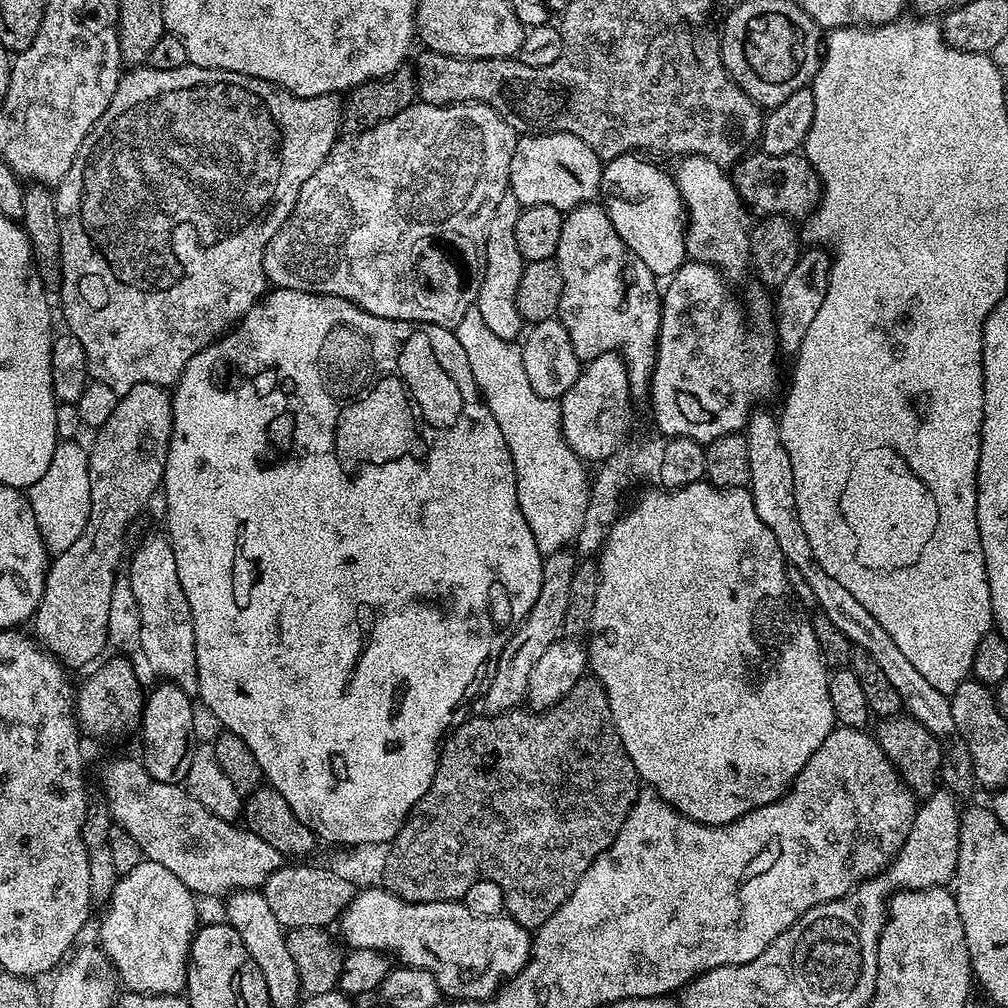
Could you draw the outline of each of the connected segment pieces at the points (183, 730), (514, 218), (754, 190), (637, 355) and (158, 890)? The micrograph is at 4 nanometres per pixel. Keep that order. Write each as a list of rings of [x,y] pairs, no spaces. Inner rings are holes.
[[[167,682],[157,683],[153,692],[147,693],[144,717],[140,720],[138,736],[144,739],[142,763],[150,778],[167,784],[183,785],[188,779],[194,751],[192,739],[196,736],[196,712],[192,709],[193,697],[178,686]]]
[[[511,190],[502,198],[498,198],[498,206],[494,206],[494,214],[490,214],[490,222],[486,226],[484,273],[474,305],[478,314],[482,314],[482,322],[486,322],[489,330],[498,334],[503,340],[511,341],[515,341],[521,335],[520,327],[522,327],[516,295],[518,282],[522,282],[526,262],[518,250],[518,241],[514,235],[514,226],[518,226],[521,211],[522,206],[518,198],[514,198]]]
[[[762,150],[753,151],[734,165],[730,175],[741,196],[741,202],[757,213],[757,217],[787,216],[789,218],[807,218],[816,211],[820,202],[820,179],[808,165],[803,155],[791,152],[771,156]]]
[[[600,202],[579,204],[566,213],[554,259],[562,274],[562,298],[558,319],[562,326],[566,326],[566,334],[570,334],[570,346],[574,346],[576,357],[581,362],[587,362],[607,352],[619,352],[624,358],[624,365],[628,367],[628,384],[633,393],[647,393],[656,365],[656,344],[660,341],[662,292],[659,287],[656,289],[657,276],[640,260],[630,259],[626,242],[618,238],[618,230],[614,230],[608,211]]]
[[[147,858],[141,860],[138,866],[134,866],[134,870],[123,873],[117,879],[114,886],[114,894],[103,909],[103,912],[105,912],[104,917],[100,920],[100,941],[98,941],[98,944],[114,967],[119,983],[125,989],[140,992],[144,996],[179,996],[185,991],[188,983],[188,951],[192,945],[192,937],[195,936],[198,927],[198,921],[196,921],[196,903],[198,903],[197,897],[181,880],[174,878],[174,874],[170,874],[170,870],[166,870],[166,866],[158,866],[158,862]]]

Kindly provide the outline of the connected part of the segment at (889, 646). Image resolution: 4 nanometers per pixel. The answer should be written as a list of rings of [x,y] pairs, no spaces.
[[[762,408],[757,409],[750,415],[744,433],[749,447],[751,474],[748,489],[754,498],[754,510],[757,511],[759,520],[770,526],[785,563],[789,567],[798,569],[807,585],[813,590],[815,607],[824,612],[826,618],[830,618],[830,622],[834,622],[834,626],[838,626],[838,630],[842,630],[842,634],[846,634],[846,638],[852,641],[859,651],[870,654],[870,658],[878,662],[879,668],[886,673],[887,680],[894,685],[894,690],[898,690],[898,698],[902,698],[904,703],[903,711],[918,722],[922,722],[922,726],[926,726],[926,730],[934,734],[942,750],[940,779],[943,787],[957,798],[970,795],[972,788],[977,787],[974,762],[970,758],[966,738],[958,734],[958,725],[954,722],[954,714],[950,711],[952,701],[949,693],[930,686],[930,682],[926,682],[926,678],[922,678],[922,674],[914,670],[906,654],[902,654],[902,650],[894,646],[894,638],[890,638],[890,634],[886,634],[886,630],[878,626],[878,621],[872,617],[870,610],[866,610],[866,606],[856,601],[843,586],[838,586],[838,582],[834,582],[834,578],[830,578],[826,570],[822,570],[822,566],[818,566],[817,560],[814,559],[813,547],[807,541],[806,530],[798,519],[797,503],[794,501],[794,474],[790,456],[782,445],[777,417]]]

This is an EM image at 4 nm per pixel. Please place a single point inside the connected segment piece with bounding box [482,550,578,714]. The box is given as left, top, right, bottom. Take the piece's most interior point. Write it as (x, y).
(507, 688)

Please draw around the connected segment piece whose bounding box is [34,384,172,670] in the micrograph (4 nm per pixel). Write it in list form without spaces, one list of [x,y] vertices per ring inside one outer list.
[[[139,384],[131,388],[129,392],[123,393],[119,397],[114,412],[110,414],[110,418],[106,419],[104,425],[97,427],[94,434],[92,444],[88,448],[88,469],[90,470],[90,518],[86,518],[86,526],[82,530],[82,534],[78,534],[78,542],[74,542],[74,546],[70,546],[70,550],[62,550],[55,553],[54,559],[49,563],[48,573],[46,574],[46,586],[42,594],[42,602],[36,608],[34,617],[34,625],[36,624],[36,632],[34,636],[43,647],[47,648],[65,669],[80,668],[83,664],[88,664],[91,660],[99,661],[105,655],[104,648],[109,647],[108,642],[108,623],[110,622],[110,598],[114,594],[114,586],[118,579],[118,573],[121,571],[124,556],[124,539],[128,536],[128,527],[135,520],[136,515],[147,506],[152,500],[152,495],[161,491],[164,483],[164,471],[166,470],[166,454],[168,453],[168,443],[170,442],[170,434],[172,433],[172,397],[169,389],[163,384]]]

